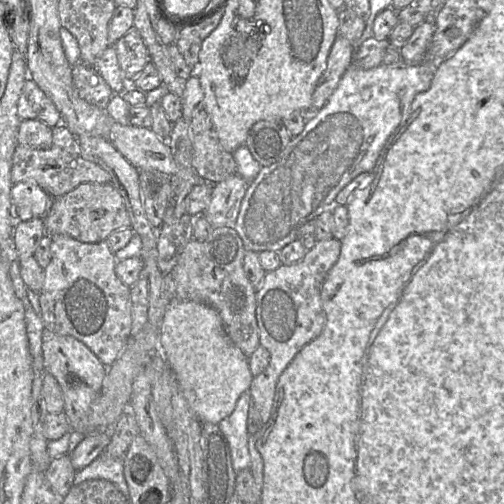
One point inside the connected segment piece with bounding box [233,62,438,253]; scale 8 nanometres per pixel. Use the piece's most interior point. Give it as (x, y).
(343, 139)

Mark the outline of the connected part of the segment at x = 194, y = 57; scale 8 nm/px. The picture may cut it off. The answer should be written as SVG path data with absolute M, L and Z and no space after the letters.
M219 12L203 20L198 25L177 30L174 44L186 63L193 69L193 73L198 65L198 57L203 40L218 26L222 16L223 12Z

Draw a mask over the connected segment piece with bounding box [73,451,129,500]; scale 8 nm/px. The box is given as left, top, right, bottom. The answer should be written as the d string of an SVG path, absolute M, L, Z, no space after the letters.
M101 452L89 465L76 471L73 485L90 479L104 479L113 483L129 500L129 490L123 474L123 457L113 458Z

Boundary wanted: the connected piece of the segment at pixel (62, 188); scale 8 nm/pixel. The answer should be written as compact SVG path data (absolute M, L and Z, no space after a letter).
M64 124L52 128L52 137L53 141L49 149L17 145L12 157L10 172L12 183L34 182L53 198L68 193L82 183L110 183L109 174L84 157L76 137Z

